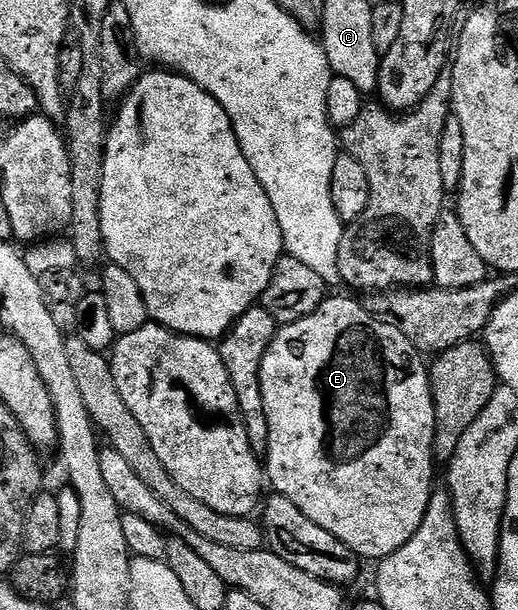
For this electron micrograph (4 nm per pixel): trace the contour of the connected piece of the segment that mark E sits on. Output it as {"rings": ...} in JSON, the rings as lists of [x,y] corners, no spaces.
{"rings":[[[328,297],[323,300],[323,304],[309,317],[305,317],[296,323],[288,323],[280,326],[276,330],[273,341],[269,345],[269,349],[259,366],[261,369],[261,401],[265,405],[265,421],[269,429],[265,452],[266,482],[270,486],[271,483],[275,486],[272,487],[274,494],[283,495],[289,501],[293,501],[293,505],[297,505],[297,509],[301,509],[301,513],[305,513],[305,517],[309,517],[309,521],[317,521],[317,525],[321,525],[321,529],[333,533],[333,537],[337,537],[337,541],[349,545],[349,549],[353,549],[353,553],[363,561],[367,561],[367,559],[375,559],[374,561],[385,560],[393,553],[397,553],[397,549],[401,549],[401,545],[405,545],[410,541],[413,533],[417,533],[417,529],[421,529],[421,521],[425,521],[425,509],[429,509],[431,493],[437,487],[437,483],[435,483],[435,458],[437,458],[435,450],[435,402],[433,401],[433,393],[431,392],[431,373],[428,364],[426,362],[423,364],[423,359],[424,356],[411,344],[409,337],[405,337],[405,333],[401,333],[401,329],[394,322],[384,321],[380,316],[372,315],[362,302],[358,303],[355,299],[334,299],[334,297]]]}

